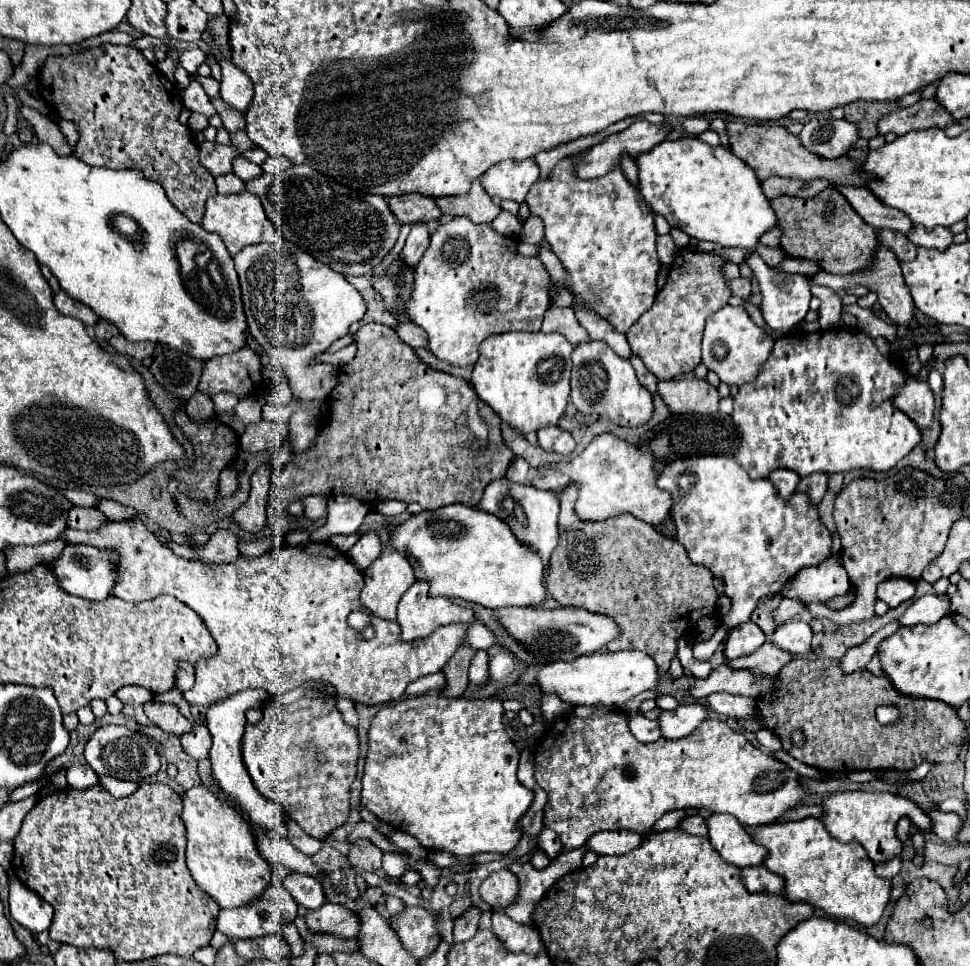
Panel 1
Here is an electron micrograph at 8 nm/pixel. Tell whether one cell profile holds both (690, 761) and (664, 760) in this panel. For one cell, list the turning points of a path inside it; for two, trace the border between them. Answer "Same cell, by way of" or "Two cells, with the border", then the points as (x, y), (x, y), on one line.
Same cell, by way of (670, 779)

